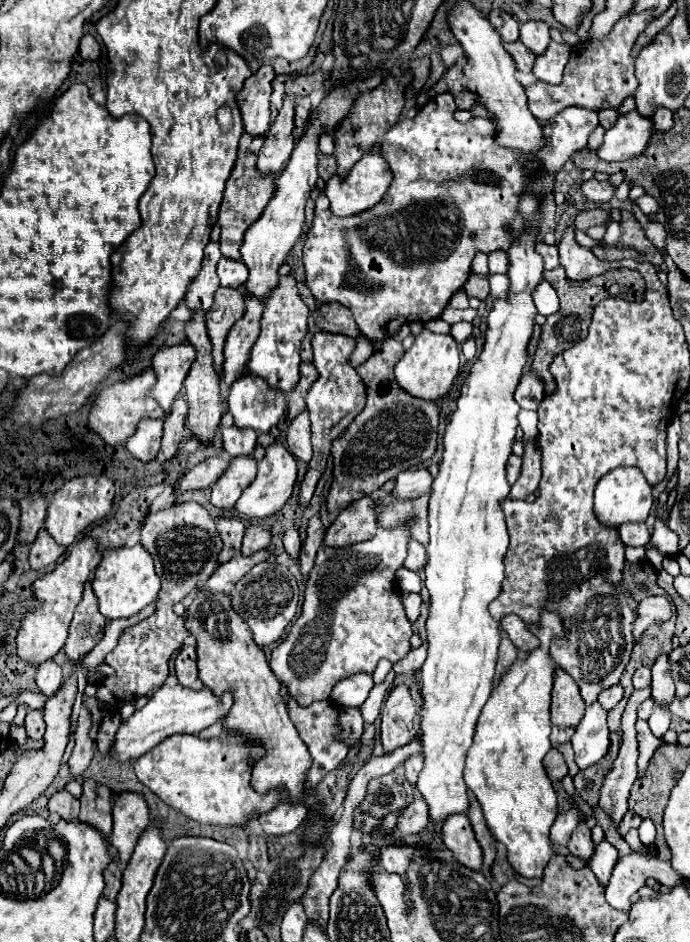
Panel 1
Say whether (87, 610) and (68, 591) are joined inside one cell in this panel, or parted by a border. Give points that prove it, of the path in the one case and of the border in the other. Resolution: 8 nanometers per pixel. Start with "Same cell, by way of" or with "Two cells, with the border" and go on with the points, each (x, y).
Two cells, with the border (62, 649), (69, 635), (69, 624), (73, 619), (74, 611), (76, 610), (78, 603), (81, 601), (85, 582), (93, 575)

